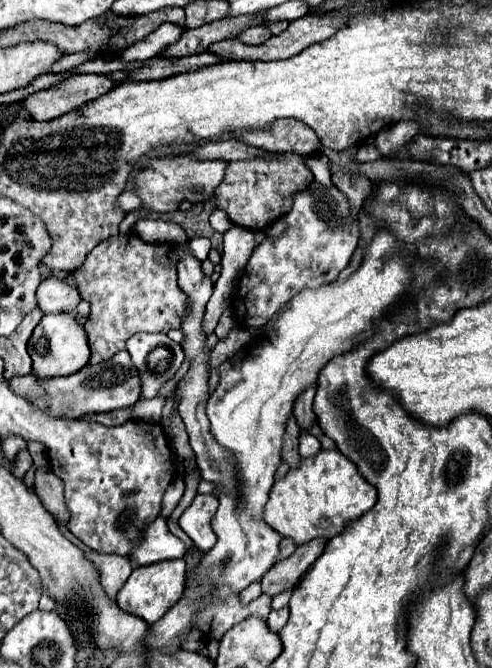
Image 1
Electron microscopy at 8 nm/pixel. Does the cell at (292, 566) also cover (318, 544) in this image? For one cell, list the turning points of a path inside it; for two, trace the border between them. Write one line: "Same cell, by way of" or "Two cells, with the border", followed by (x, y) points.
Same cell, by way of (302, 565)

